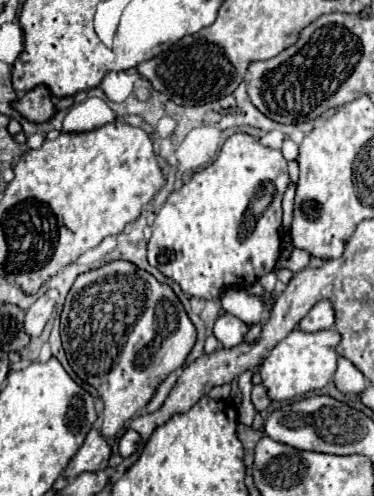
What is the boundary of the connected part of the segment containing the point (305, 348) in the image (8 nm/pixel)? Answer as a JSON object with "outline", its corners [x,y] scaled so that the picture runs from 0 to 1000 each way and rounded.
{"outline":[[[786,661],[754,690],[743,690],[727,702],[727,710],[706,722],[695,738],[701,774],[717,782],[722,806],[754,810],[754,806],[775,806],[818,790],[866,782],[898,750],[898,726],[904,726],[898,698],[904,694],[909,694],[909,673],[898,661],[856,665],[840,673]]]}

